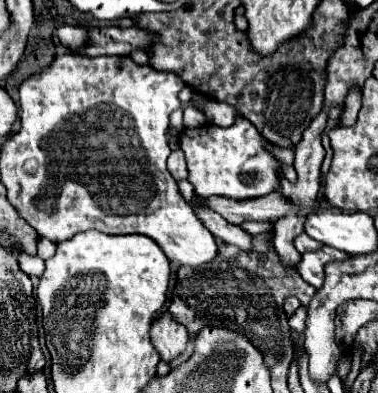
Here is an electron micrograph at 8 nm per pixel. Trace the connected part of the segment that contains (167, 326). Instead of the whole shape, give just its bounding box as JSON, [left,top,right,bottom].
[151,311,189,361]

